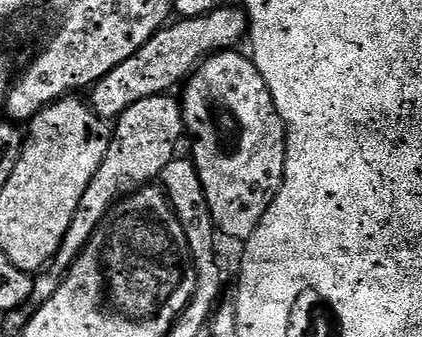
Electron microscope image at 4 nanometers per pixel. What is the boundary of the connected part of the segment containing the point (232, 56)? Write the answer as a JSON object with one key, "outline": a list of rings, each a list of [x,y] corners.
{"outline":[[[229,50],[227,52],[218,52],[214,56],[209,56],[208,59],[200,61],[196,65],[196,71],[188,77],[183,85],[182,91],[182,107],[184,109],[184,126],[187,135],[192,136],[192,152],[191,159],[196,162],[196,169],[202,178],[202,190],[206,190],[206,198],[210,202],[210,214],[212,220],[216,223],[217,229],[221,233],[224,232],[228,236],[233,236],[239,242],[247,241],[249,236],[254,234],[254,230],[258,226],[258,222],[266,214],[266,210],[272,205],[272,200],[279,192],[282,182],[284,181],[284,154],[286,151],[286,133],[284,123],[280,121],[278,110],[274,106],[274,98],[270,94],[270,90],[266,86],[266,82],[262,78],[262,74],[258,74],[255,64],[247,55],[239,56],[239,51]]]}

